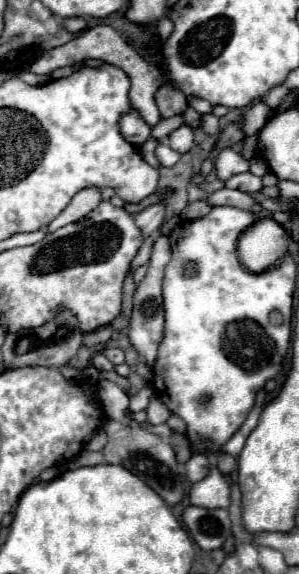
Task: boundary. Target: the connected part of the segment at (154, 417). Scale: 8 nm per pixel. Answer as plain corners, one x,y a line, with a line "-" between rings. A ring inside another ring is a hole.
153,398
151,404
149,404
149,408
147,408
147,422
153,424
153,426
165,424
169,420
169,416
171,416
171,410
161,400

